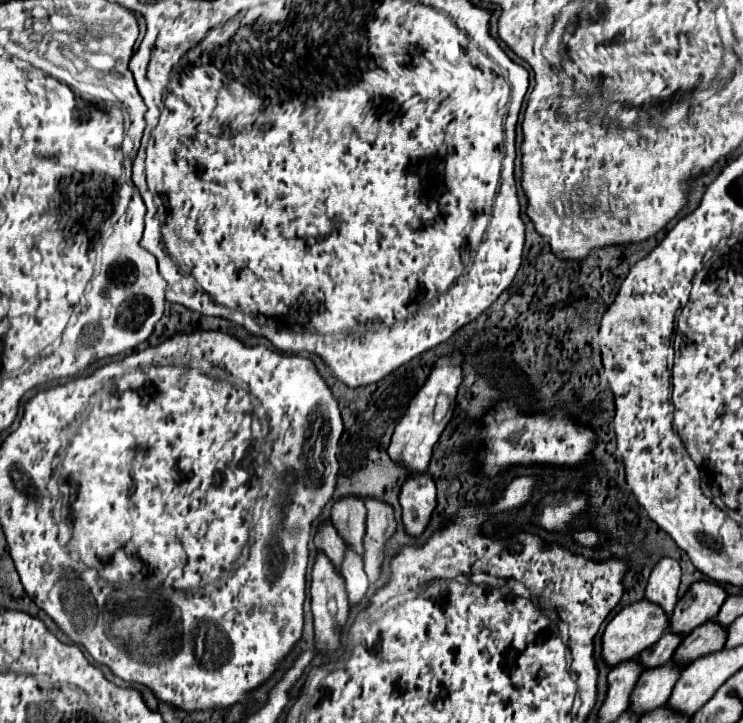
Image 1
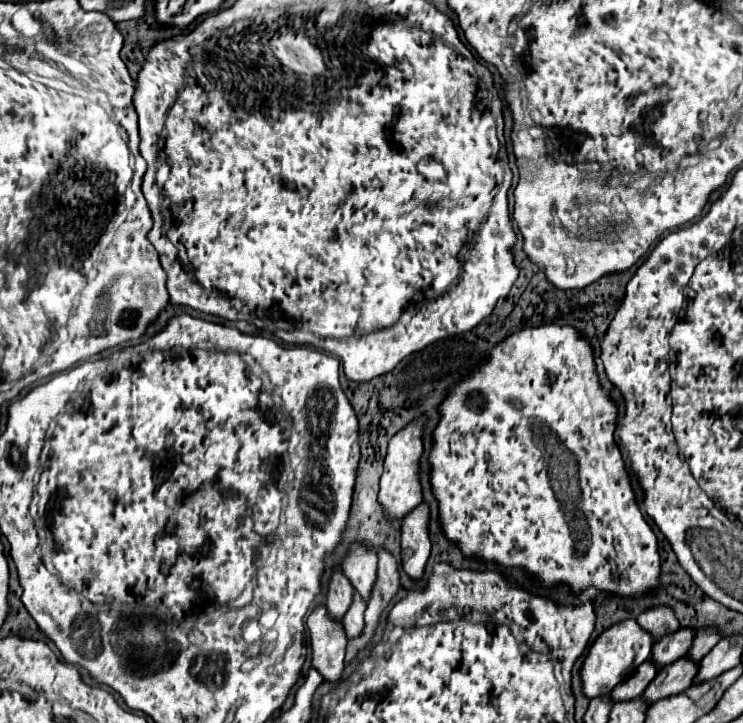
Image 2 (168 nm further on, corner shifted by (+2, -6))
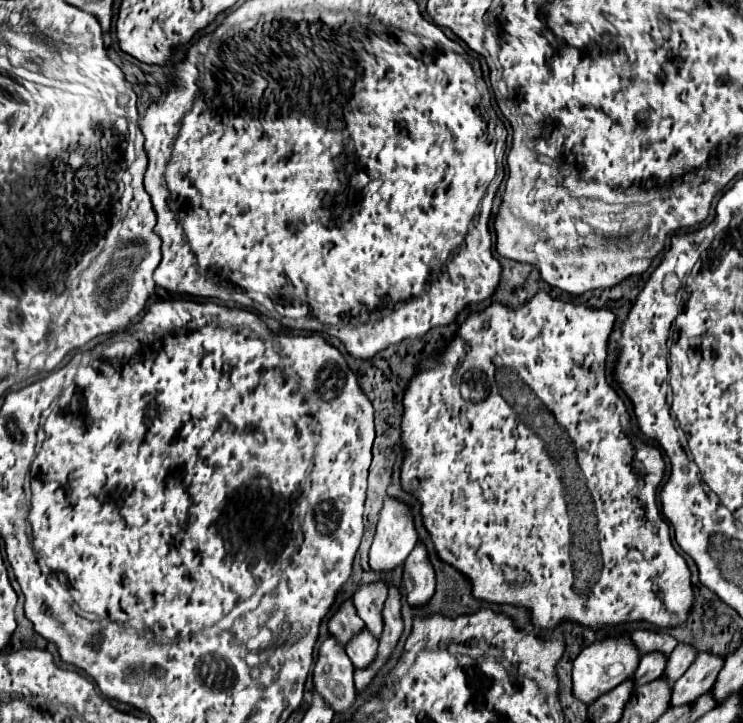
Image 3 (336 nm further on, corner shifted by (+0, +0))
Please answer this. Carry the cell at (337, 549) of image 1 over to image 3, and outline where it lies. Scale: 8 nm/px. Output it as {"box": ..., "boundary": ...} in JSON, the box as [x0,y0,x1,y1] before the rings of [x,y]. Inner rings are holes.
{"box":[328,599,364,647],"boundary":[[[348,599],[346,603],[340,605],[340,609],[334,613],[334,617],[328,623],[330,633],[334,635],[334,639],[344,647],[356,633],[360,633],[360,629],[364,629],[364,621],[358,617],[356,607],[352,605],[352,599]]]}

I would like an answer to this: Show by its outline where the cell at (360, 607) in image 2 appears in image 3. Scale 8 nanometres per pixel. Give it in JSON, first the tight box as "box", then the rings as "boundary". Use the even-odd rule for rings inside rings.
{"box":[346,629,378,669],"boundary":[[[364,629],[346,645],[346,653],[352,659],[356,669],[366,669],[376,659],[376,647],[378,647],[378,641],[372,637],[368,629]]]}

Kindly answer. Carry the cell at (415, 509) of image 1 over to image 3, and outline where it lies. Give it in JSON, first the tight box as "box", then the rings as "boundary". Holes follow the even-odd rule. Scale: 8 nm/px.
{"box":[402,543,434,607],"boundary":[[[422,543],[414,547],[410,557],[404,563],[404,577],[402,577],[406,601],[410,607],[426,605],[434,595],[434,569],[428,561],[426,549]]]}

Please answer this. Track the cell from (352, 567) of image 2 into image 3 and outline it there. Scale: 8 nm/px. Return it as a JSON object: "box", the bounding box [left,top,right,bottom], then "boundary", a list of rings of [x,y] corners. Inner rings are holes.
{"box":[354,583,388,639],"boundary":[[[384,583],[364,585],[354,595],[354,607],[356,607],[360,619],[364,621],[366,629],[376,639],[380,639],[380,633],[382,633],[382,627],[384,627],[382,609],[384,609],[386,597],[388,597],[388,587]]]}

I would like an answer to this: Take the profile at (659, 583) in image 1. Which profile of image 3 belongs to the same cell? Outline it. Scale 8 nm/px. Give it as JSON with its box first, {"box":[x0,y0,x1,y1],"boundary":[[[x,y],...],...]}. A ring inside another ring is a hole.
{"box":[632,629,678,657],"boundary":[[[636,629],[632,633],[632,643],[636,645],[636,649],[644,655],[644,653],[664,653],[666,657],[672,653],[672,649],[678,645],[678,641],[666,633],[656,633],[650,629]]]}

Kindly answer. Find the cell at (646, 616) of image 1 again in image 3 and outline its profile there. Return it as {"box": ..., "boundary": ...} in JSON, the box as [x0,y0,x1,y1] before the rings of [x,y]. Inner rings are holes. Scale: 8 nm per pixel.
{"box":[572,635,640,705],"boundary":[[[616,635],[612,639],[604,639],[600,641],[598,645],[590,645],[586,649],[582,649],[582,653],[576,657],[574,661],[574,671],[572,671],[572,679],[574,679],[574,697],[586,705],[594,703],[600,695],[612,691],[616,685],[624,683],[626,679],[632,677],[632,673],[636,671],[636,665],[640,661],[640,653],[638,649],[632,645],[630,637],[626,635]],[[612,663],[622,663],[624,665],[624,671],[618,675],[618,677],[608,677],[606,675],[606,667],[610,667]]]}

